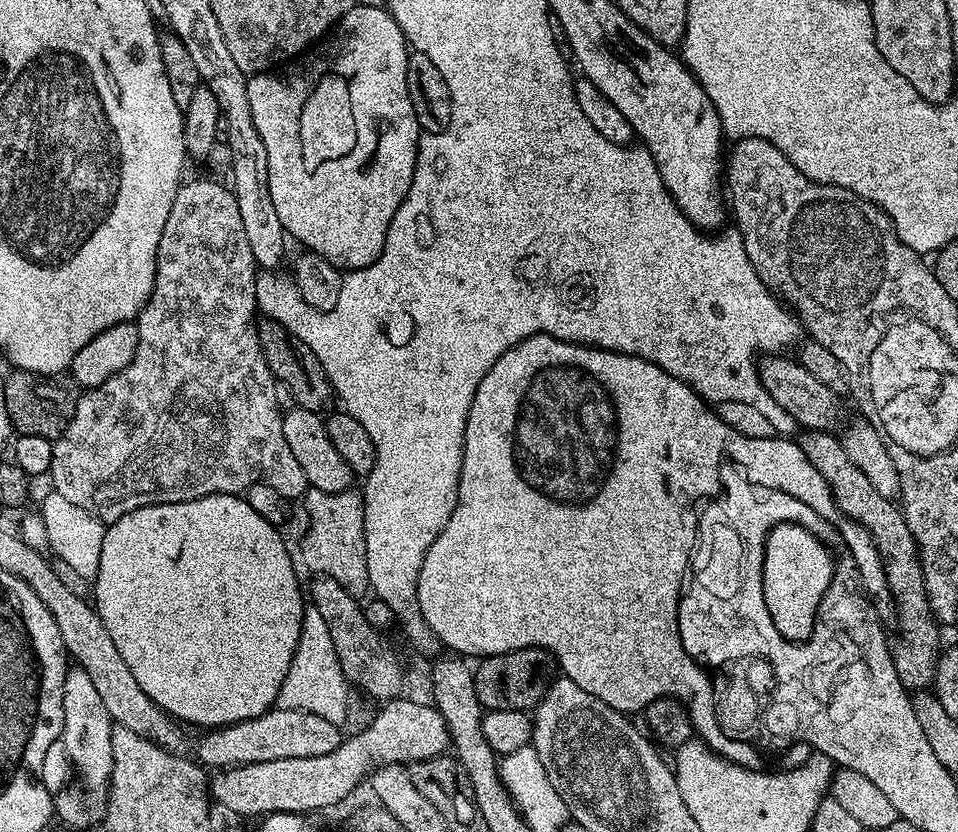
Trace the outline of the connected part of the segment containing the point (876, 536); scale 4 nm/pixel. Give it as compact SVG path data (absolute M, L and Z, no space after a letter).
M808 430L803 435L798 440L800 449L804 451L806 458L810 458L810 463L816 467L818 474L826 478L826 486L830 486L830 494L833 495L839 515L848 517L867 530L880 555L884 577L888 583L888 594L895 608L894 623L900 627L900 644L904 647L892 648L892 661L898 670L902 686L912 694L931 689L942 648L942 628L932 616L922 578L920 553L914 536L910 534L910 526L906 526L903 511L893 501L882 498L878 490L874 490L872 483L866 479L866 474L862 474L862 470L858 470L854 462L850 462L846 450L833 433Z

